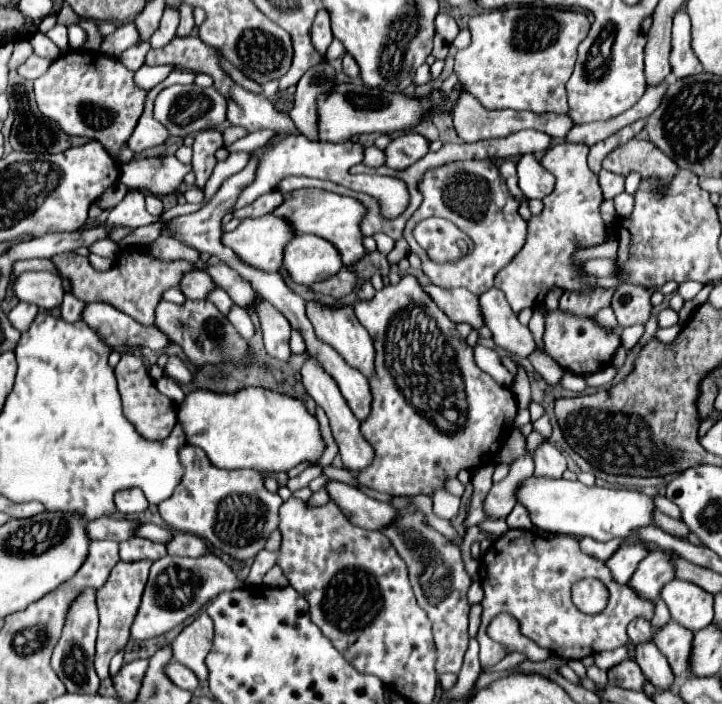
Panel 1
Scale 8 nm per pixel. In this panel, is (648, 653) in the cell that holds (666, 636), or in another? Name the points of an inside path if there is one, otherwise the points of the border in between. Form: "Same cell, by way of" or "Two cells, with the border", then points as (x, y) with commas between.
Two cells, with the border (652, 642), (655, 642), (659, 651), (665, 655), (676, 678)

